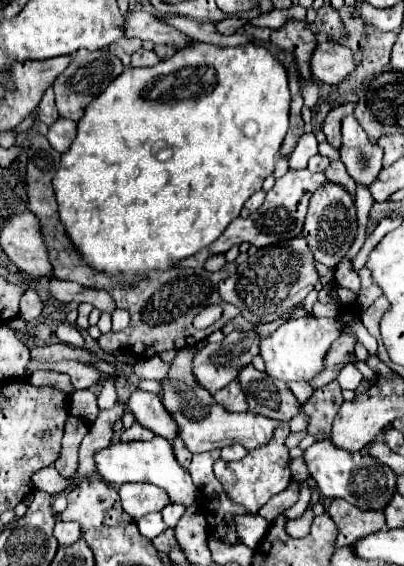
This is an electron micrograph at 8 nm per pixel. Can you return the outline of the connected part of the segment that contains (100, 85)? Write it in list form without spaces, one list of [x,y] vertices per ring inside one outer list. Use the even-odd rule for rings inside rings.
[[[80,49],[80,51],[76,51],[72,55],[72,63],[66,67],[66,71],[52,85],[54,93],[56,93],[56,107],[60,111],[60,117],[78,121],[84,115],[86,105],[90,101],[94,101],[106,89],[106,81],[110,85],[120,75],[120,71],[124,71],[122,61],[106,49],[100,49],[100,51]]]

